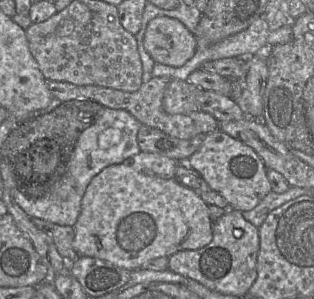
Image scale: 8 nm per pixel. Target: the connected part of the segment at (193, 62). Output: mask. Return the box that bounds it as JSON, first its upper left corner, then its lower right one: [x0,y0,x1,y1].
[152,18,293,80]

